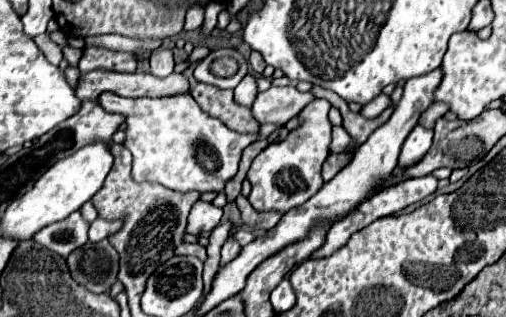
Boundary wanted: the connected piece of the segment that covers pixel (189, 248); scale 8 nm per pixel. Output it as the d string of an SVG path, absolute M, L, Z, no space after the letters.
M181 243L181 245L175 249L175 255L195 255L195 257L199 257L201 261L207 259L205 247L201 247L199 243Z

